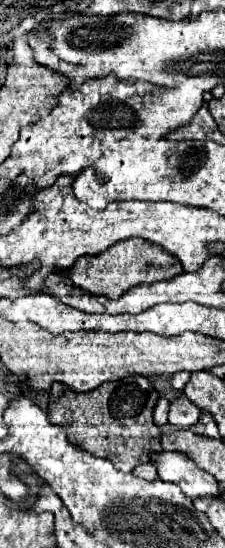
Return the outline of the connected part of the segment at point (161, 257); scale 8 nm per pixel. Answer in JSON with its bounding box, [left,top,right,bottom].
[60,238,182,300]

